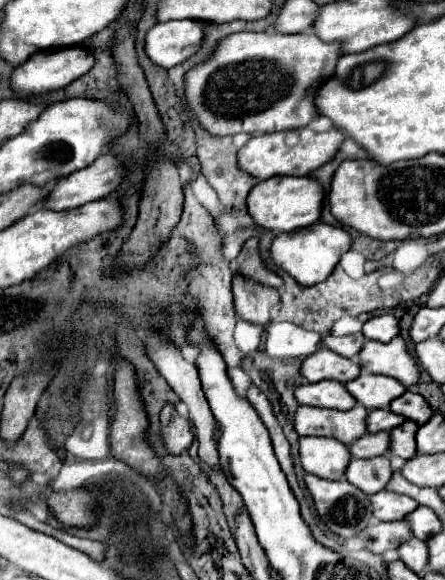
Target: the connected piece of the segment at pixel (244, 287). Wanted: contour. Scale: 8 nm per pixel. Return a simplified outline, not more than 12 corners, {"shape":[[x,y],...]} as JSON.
{"shape":[[233,276],[237,314],[267,324],[279,292]]}

